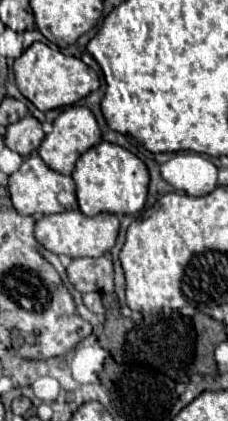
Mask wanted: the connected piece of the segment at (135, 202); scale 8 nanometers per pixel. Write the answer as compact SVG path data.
M101 141L81 155L77 167L73 171L73 181L77 187L77 201L85 215L97 213L137 213L145 207L147 187L149 187L149 171L147 165L135 157L131 151Z

